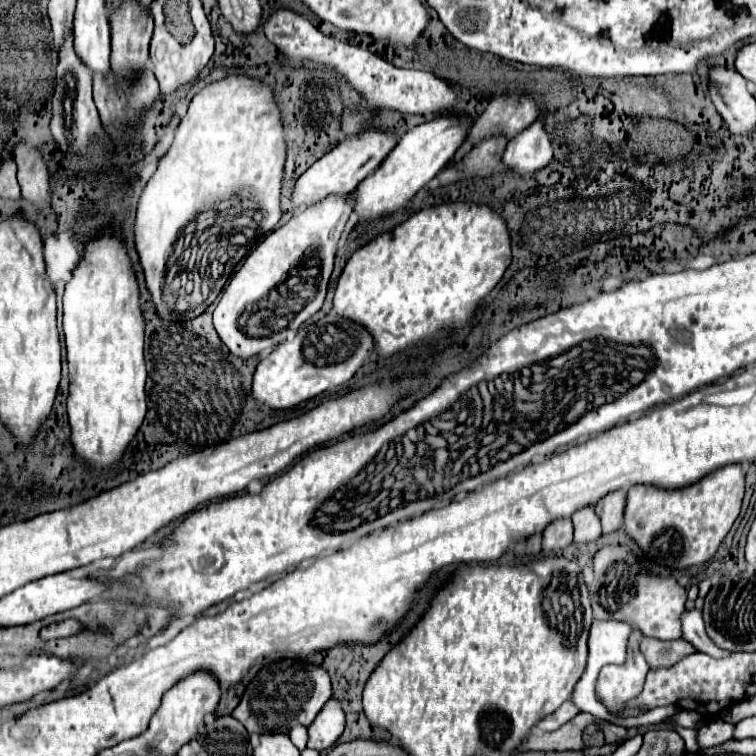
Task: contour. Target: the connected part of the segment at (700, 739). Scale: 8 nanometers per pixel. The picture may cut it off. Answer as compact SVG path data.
M711 719L705 725L699 727L699 735L697 735L697 743L701 749L719 745L723 741L733 739L733 725L723 721L723 719Z

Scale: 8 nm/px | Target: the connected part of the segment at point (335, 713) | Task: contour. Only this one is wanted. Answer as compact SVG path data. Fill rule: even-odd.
M329 699L315 721L309 725L307 747L315 751L325 751L335 745L345 727L345 713L335 699Z

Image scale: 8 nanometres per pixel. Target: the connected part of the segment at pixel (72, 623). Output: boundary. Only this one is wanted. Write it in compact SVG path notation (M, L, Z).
M65 619L65 621L51 623L51 625L42 628L39 635L43 641L49 641L69 637L69 635L77 635L77 633L81 633L83 629L85 629L85 627L83 627L77 619Z

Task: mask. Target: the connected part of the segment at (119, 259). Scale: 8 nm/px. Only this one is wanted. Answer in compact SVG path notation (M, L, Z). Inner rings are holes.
M109 231L97 241L89 241L85 257L75 267L63 295L63 333L69 363L67 417L71 425L71 445L77 457L93 469L111 469L119 463L145 419L145 359L143 359L143 317L139 311L139 287L131 271L117 231Z

